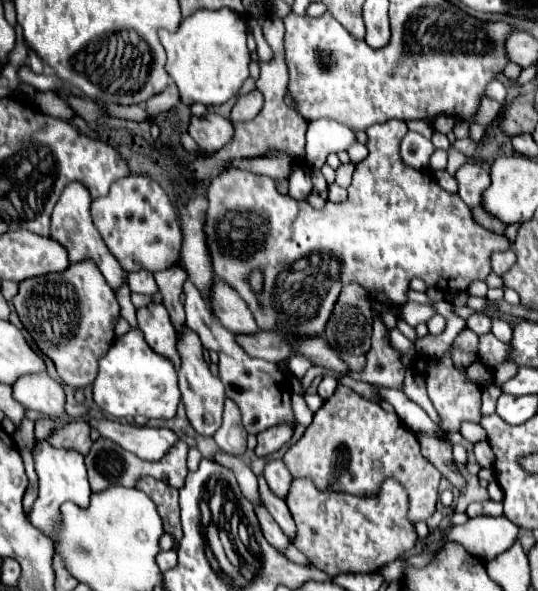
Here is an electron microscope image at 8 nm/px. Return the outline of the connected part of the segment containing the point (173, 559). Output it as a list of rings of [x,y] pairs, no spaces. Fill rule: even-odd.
[[[162,551],[162,553],[158,553],[156,561],[158,561],[158,567],[160,567],[162,571],[170,571],[170,569],[174,569],[174,567],[178,565],[176,551]]]

